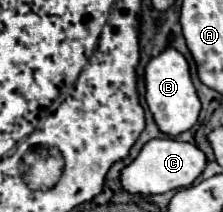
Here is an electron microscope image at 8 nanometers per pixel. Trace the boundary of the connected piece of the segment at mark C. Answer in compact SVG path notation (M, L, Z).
M152 139L148 141L140 155L122 169L120 173L120 183L122 189L126 193L132 195L154 195L154 193L166 193L166 191L174 191L174 189L184 189L190 187L200 173L204 171L206 165L206 157L204 153L192 145L192 143L184 143L184 141L176 141L176 139Z

